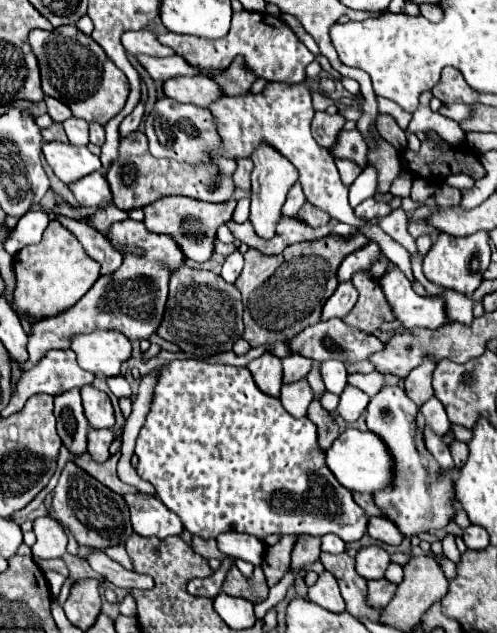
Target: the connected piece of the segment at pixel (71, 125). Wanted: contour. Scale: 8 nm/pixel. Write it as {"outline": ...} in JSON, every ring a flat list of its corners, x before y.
{"outline":[[69,118,63,122,63,128,69,136,69,142,75,146,87,146,89,144,89,124,79,118]]}

